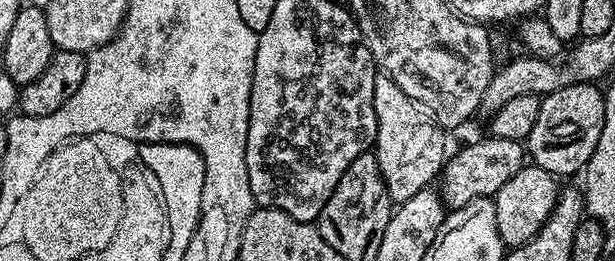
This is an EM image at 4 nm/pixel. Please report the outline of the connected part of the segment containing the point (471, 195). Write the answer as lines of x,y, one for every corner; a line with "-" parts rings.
485,135
482,141
473,141
465,145
457,154
446,160
439,174
439,192
442,201
450,210
463,207
471,203
471,199
497,196
499,187
511,179
526,164
527,149
522,142
515,139
499,139
492,135

